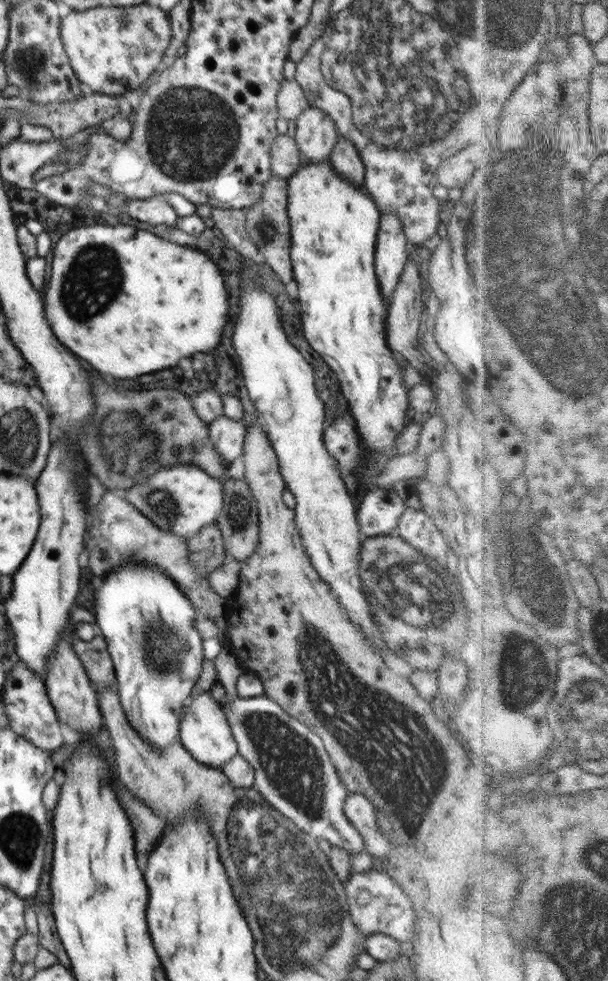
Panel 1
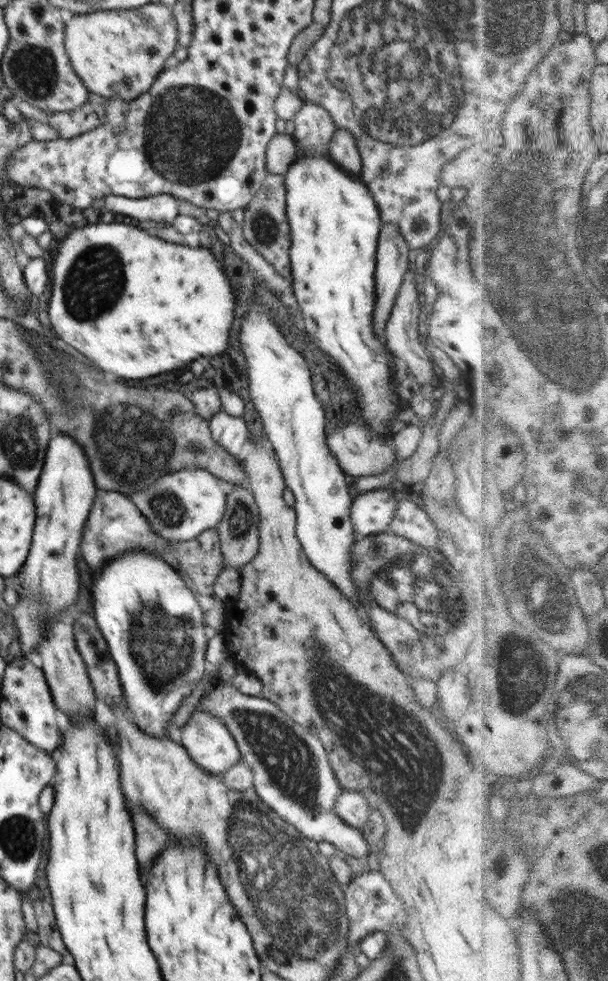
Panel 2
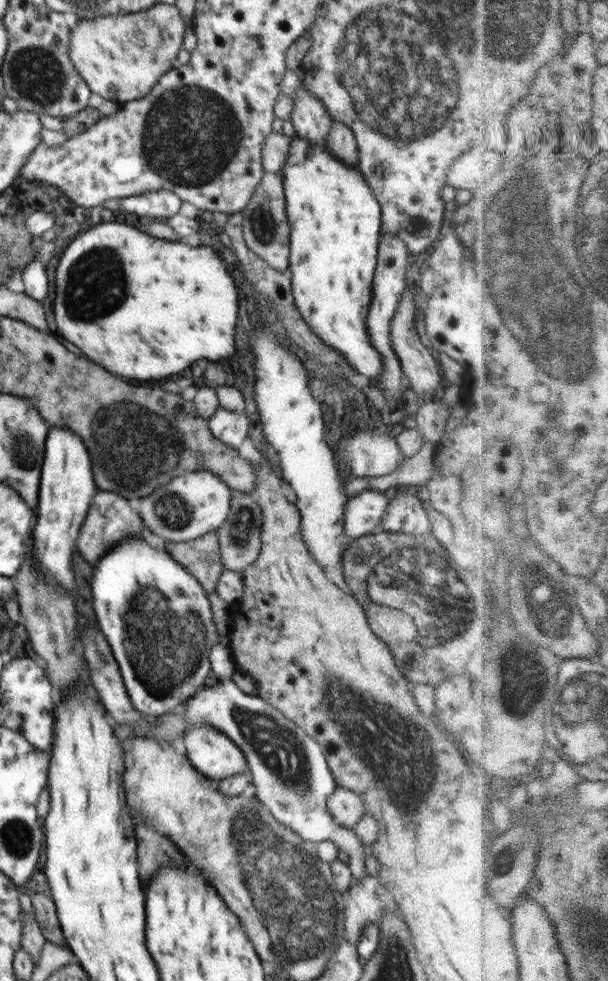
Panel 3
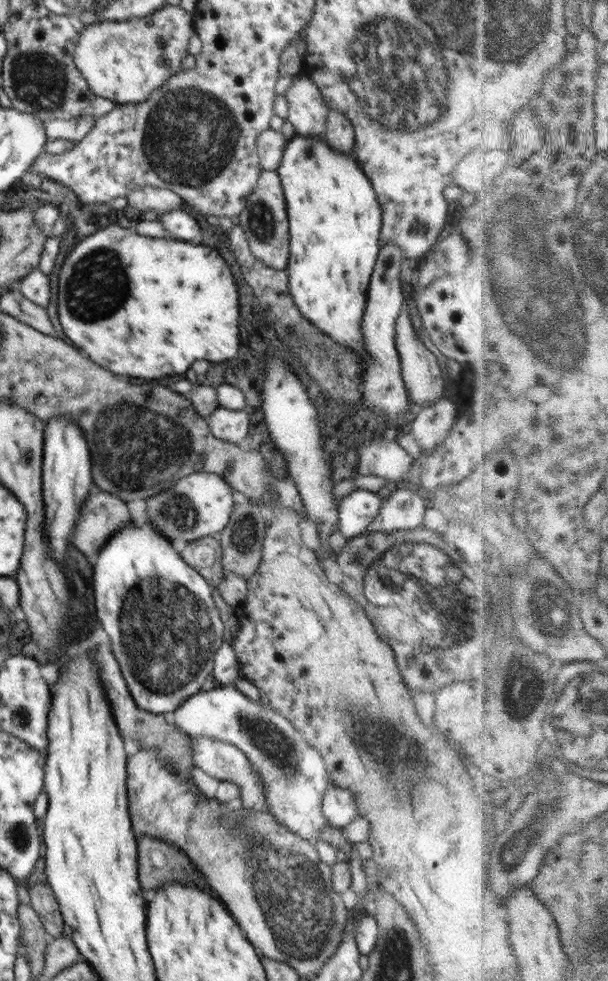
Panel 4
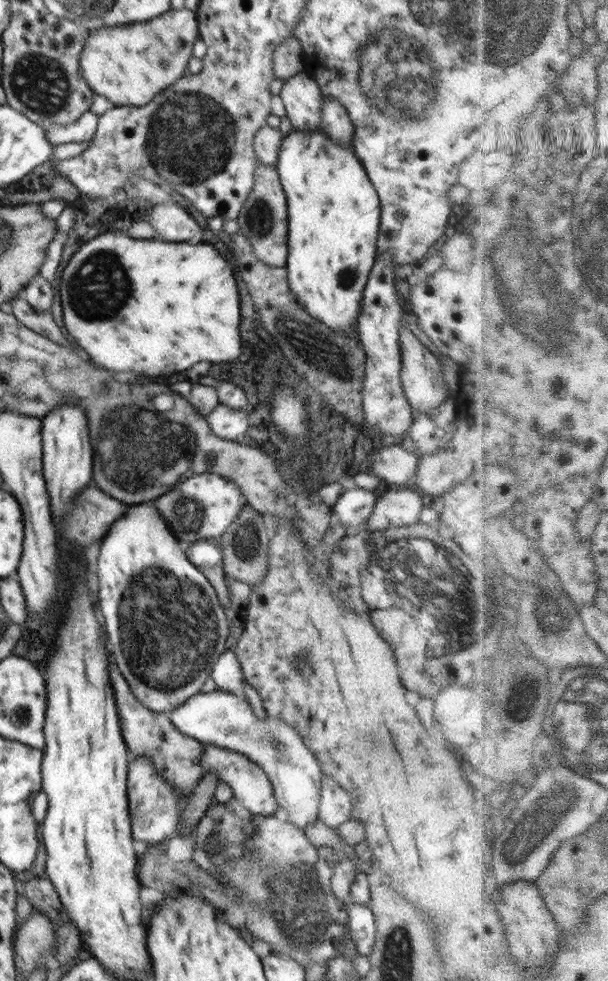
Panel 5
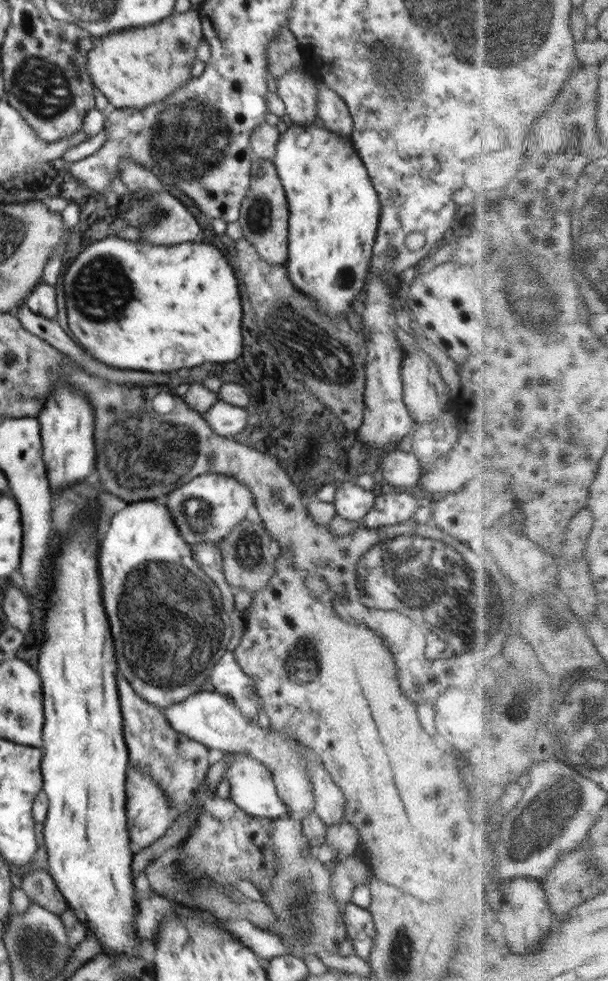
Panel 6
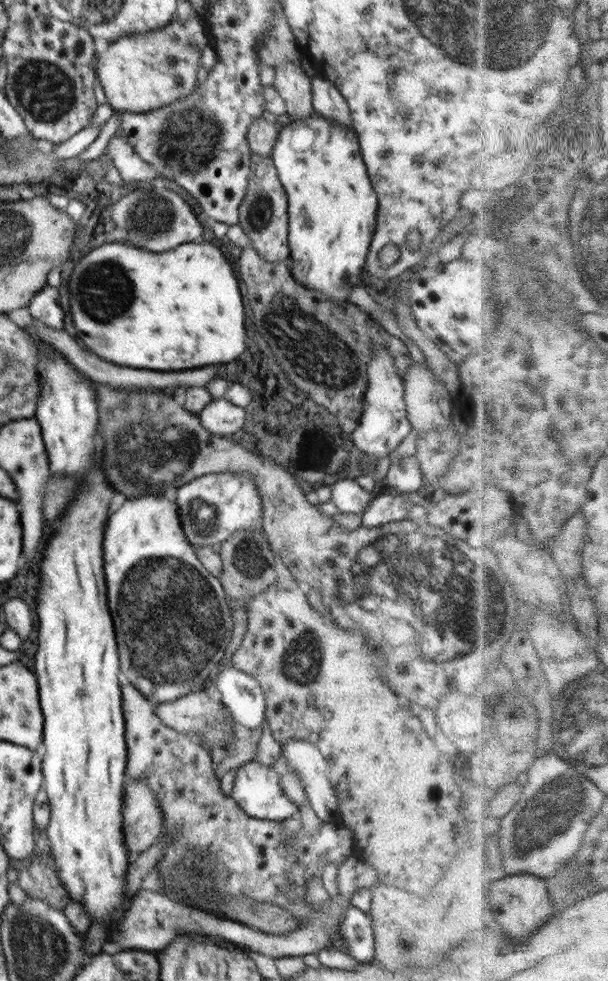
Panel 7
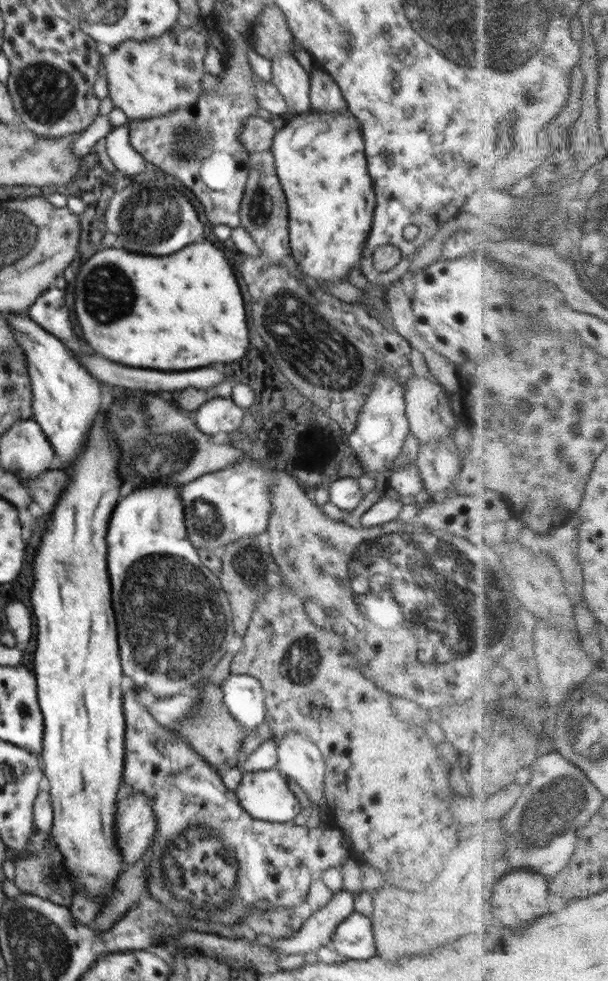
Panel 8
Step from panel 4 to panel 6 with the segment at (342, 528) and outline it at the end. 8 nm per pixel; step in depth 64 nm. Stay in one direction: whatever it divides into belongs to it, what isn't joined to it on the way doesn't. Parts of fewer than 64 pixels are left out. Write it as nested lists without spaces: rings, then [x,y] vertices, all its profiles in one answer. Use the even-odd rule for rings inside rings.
[[[344,482],[344,484],[338,484],[333,503],[338,516],[362,525],[364,516],[374,505],[375,498],[372,491]]]

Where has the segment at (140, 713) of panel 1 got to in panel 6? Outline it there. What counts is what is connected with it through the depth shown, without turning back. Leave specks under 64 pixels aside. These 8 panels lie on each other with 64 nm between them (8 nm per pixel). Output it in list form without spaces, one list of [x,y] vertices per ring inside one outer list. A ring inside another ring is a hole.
[[[161,499],[121,503],[119,505],[119,512],[115,513],[112,516],[112,520],[110,520],[110,526],[108,526],[106,534],[104,534],[104,540],[99,544],[98,562],[102,590],[102,593],[100,593],[102,596],[102,606],[104,606],[104,610],[106,610],[106,614],[108,615],[113,643],[115,644],[117,666],[120,672],[122,672],[122,676],[125,676],[125,679],[132,685],[132,688],[140,697],[162,710],[171,704],[183,701],[187,696],[197,693],[200,690],[200,686],[204,683],[205,678],[211,675],[214,666],[216,666],[216,663],[227,651],[226,646],[228,646],[233,635],[233,622],[222,604],[221,592],[218,590],[216,581],[204,573],[200,565],[194,561],[193,548],[188,548],[186,541],[180,536],[174,520],[170,518],[172,517],[170,509]]]

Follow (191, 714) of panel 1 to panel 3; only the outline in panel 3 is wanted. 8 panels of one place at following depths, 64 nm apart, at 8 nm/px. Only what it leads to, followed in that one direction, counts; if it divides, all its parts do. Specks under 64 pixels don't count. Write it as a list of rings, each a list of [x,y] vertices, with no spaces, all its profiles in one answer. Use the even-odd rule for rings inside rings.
[[[193,726],[183,737],[188,761],[212,779],[221,781],[248,767],[242,750],[213,726]]]

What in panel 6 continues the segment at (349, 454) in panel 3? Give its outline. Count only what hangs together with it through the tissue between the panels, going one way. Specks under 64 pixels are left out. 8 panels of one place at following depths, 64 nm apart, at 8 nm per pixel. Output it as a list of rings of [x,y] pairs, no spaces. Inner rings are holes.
[[[394,450],[380,457],[378,469],[382,469],[383,478],[388,484],[406,488],[408,491],[418,491],[421,465],[412,452]]]

